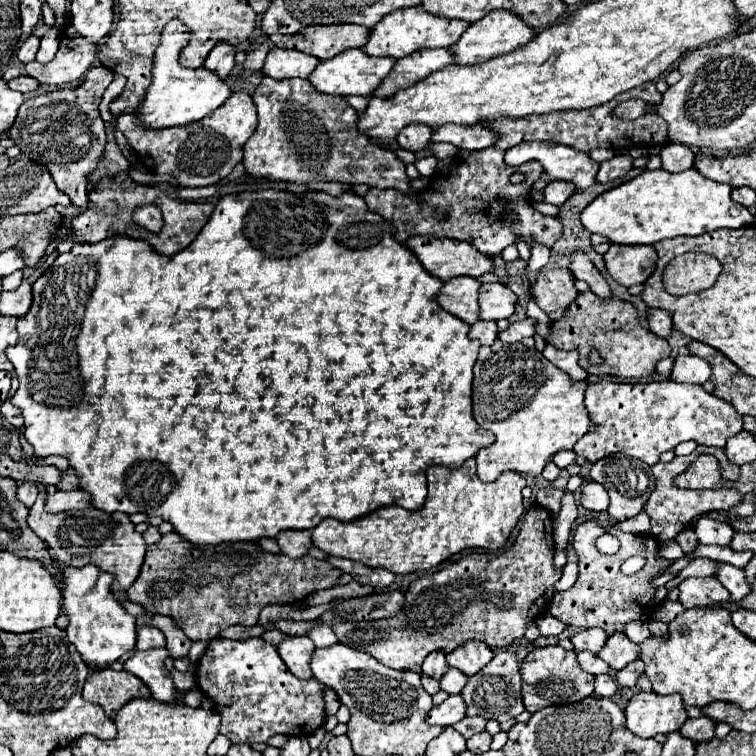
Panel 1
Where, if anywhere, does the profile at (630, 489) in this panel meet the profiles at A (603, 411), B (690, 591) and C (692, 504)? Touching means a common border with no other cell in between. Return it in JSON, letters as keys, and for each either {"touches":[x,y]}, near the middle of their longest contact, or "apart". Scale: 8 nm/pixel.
{"A":{"touches":[624,455]},"B":"apart","C":{"touches":[647,499]}}

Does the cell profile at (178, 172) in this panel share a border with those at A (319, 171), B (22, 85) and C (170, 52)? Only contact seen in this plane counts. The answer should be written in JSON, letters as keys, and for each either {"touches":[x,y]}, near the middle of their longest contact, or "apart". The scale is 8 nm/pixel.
{"A":{"touches":[255,127]},"B":"apart","C":{"touches":[188,122]}}

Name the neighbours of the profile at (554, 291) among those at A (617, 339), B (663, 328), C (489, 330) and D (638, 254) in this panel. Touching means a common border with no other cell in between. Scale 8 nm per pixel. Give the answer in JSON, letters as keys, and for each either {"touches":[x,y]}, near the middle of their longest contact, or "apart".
{"A":{"touches":[567,309]},"B":"apart","C":"apart","D":"apart"}

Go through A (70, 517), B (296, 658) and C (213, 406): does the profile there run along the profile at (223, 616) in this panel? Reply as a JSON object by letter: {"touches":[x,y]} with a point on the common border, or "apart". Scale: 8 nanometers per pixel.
{"A":{"touches":[140,569]},"B":"apart","C":{"touches":[210,545]}}

